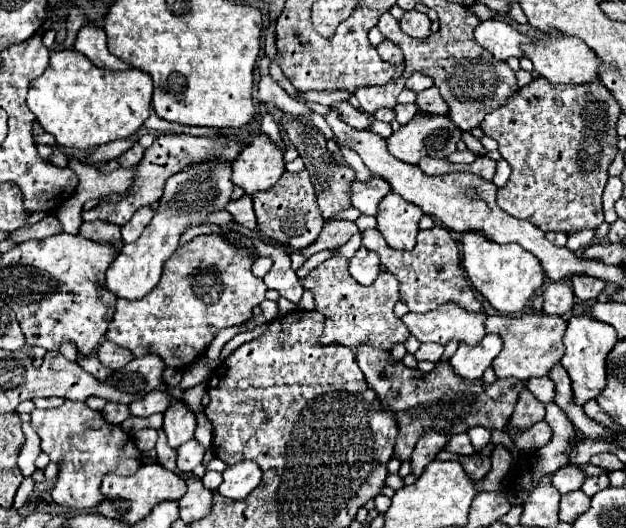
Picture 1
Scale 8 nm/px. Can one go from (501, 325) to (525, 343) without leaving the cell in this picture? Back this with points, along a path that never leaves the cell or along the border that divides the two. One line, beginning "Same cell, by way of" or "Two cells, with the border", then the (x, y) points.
Same cell, by way of (510, 341)

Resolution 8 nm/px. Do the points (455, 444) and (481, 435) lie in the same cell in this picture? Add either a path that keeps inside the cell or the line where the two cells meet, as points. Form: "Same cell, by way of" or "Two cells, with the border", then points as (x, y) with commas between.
Two cells, with the border (467, 433), (477, 452)

